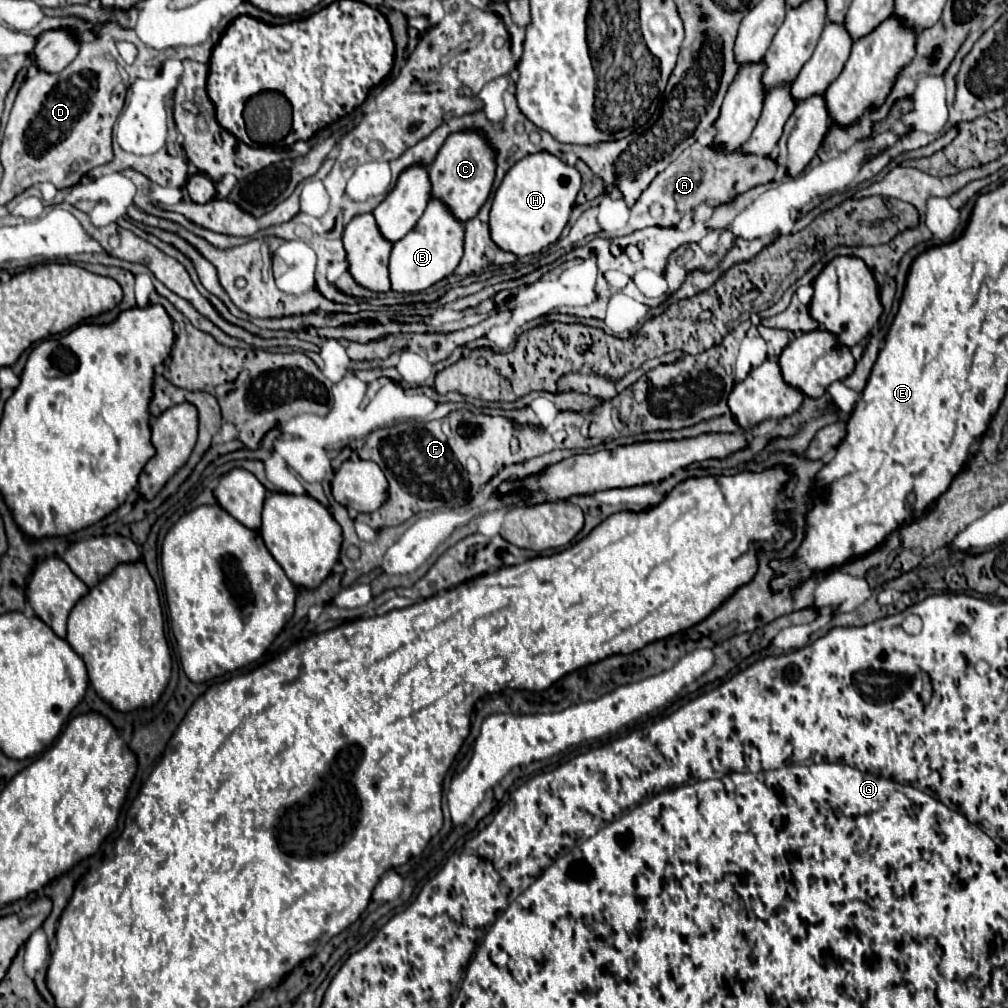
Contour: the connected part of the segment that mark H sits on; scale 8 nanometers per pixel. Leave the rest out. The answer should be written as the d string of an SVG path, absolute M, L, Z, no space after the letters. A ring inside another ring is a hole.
M534 153L520 159L498 187L490 209L490 237L502 251L526 257L552 245L568 223L580 191L580 173L550 153Z

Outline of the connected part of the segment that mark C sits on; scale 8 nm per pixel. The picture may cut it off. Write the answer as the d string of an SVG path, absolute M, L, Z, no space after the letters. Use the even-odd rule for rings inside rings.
M480 131L454 133L446 139L434 163L428 167L428 175L432 183L430 197L446 203L454 219L458 219L460 223L466 223L486 203L492 189L492 181L494 181L494 171L496 171L494 151L484 141L484 135Z

